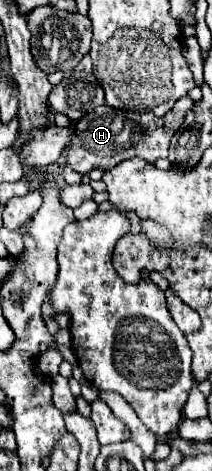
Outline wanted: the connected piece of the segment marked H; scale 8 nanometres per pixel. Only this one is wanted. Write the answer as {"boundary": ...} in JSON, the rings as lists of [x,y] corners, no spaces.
{"boundary":[[[183,96],[175,102],[173,110],[169,110],[161,118],[155,118],[155,114],[149,114],[149,112],[135,114],[129,110],[117,110],[107,104],[97,106],[93,112],[85,114],[85,118],[81,118],[75,124],[75,132],[67,148],[67,164],[77,172],[87,174],[95,168],[109,170],[117,166],[117,162],[123,162],[133,156],[139,156],[151,164],[159,158],[167,158],[169,142],[173,134],[181,128],[187,112],[193,110],[193,106],[195,106],[195,100],[191,96]]]}

